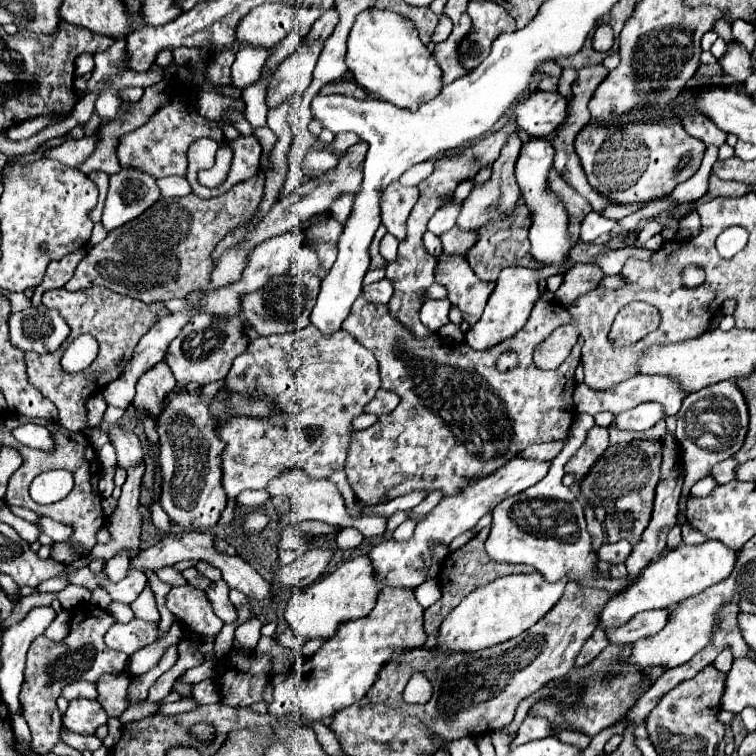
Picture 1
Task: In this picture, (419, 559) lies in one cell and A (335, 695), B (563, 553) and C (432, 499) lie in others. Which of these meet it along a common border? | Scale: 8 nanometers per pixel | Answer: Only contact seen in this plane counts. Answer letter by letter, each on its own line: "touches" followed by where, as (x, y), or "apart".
A: touches (399, 587)
B: touches (522, 490)
C: touches (430, 510)

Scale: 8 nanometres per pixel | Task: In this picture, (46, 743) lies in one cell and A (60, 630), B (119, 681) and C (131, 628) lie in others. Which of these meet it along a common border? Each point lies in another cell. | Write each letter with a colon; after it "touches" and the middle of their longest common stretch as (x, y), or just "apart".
A: touches (64, 636)
B: touches (109, 673)
C: touches (108, 646)

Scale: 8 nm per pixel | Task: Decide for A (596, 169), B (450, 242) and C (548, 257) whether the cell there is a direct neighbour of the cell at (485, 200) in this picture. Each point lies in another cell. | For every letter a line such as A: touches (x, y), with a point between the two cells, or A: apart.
A: apart
B: touches (464, 230)
C: touches (514, 169)

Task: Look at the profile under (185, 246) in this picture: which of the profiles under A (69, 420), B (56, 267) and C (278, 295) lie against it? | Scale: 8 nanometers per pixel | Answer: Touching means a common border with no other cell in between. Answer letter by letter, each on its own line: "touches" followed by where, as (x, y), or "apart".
A: touches (115, 292)
B: touches (74, 270)
C: apart

